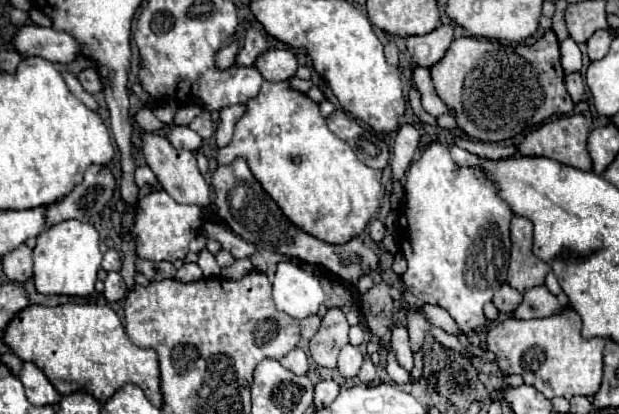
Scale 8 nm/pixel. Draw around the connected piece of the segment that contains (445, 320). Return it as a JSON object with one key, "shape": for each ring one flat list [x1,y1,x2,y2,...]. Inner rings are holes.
{"shape":[[424,304,424,306,420,308,420,312,422,312,422,316,424,316,430,324,446,330,448,334,454,334,454,336,456,336,456,334,460,332,458,326,456,326,456,322,450,318,450,314,448,314,444,308,438,308,438,306,434,306,434,304]]}

